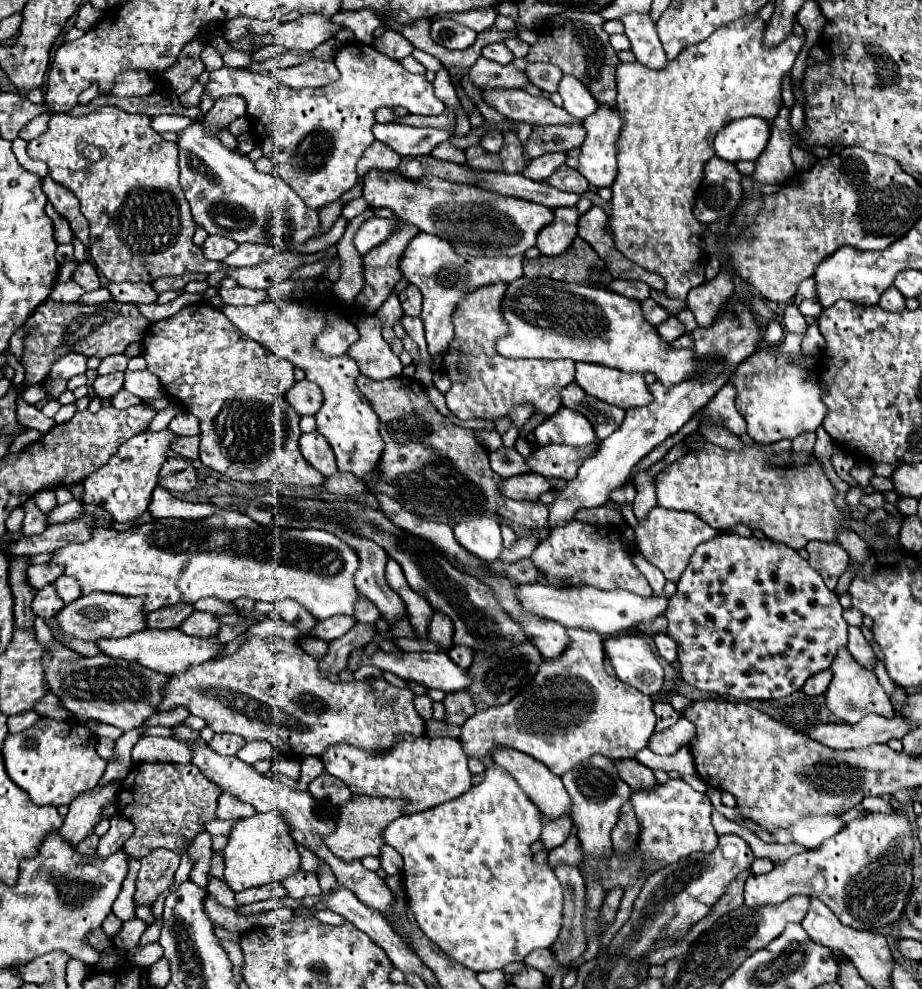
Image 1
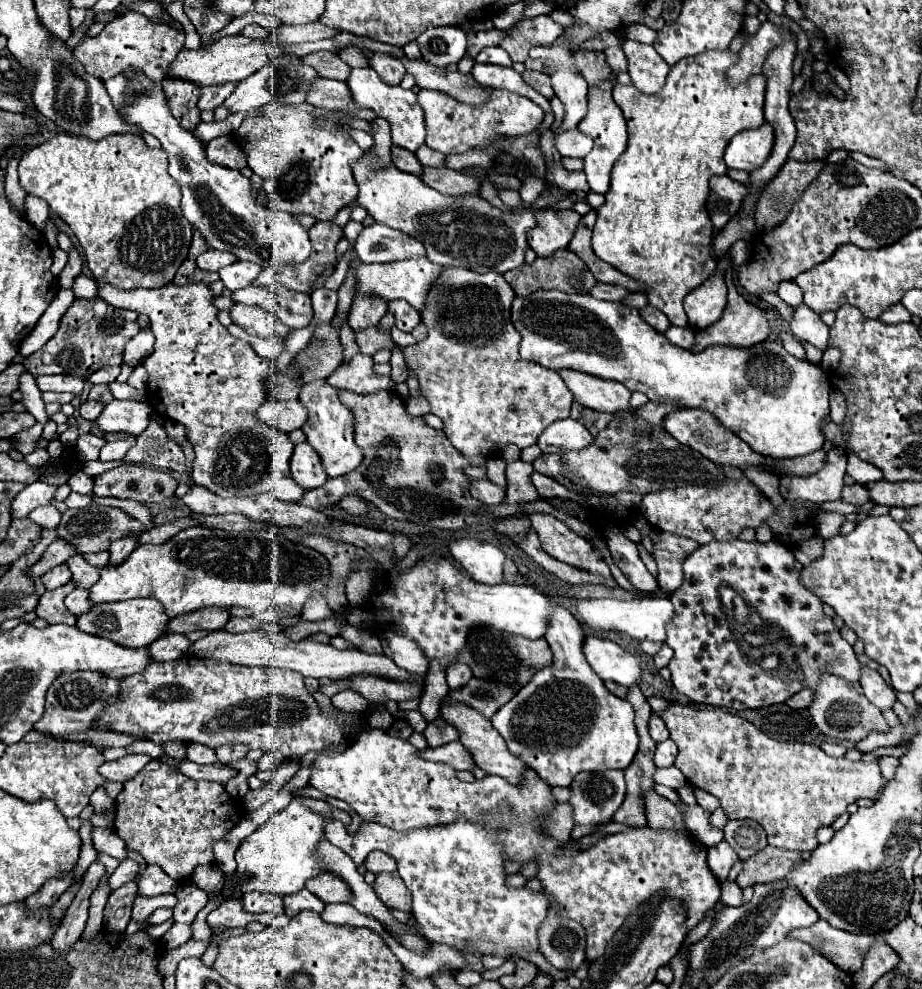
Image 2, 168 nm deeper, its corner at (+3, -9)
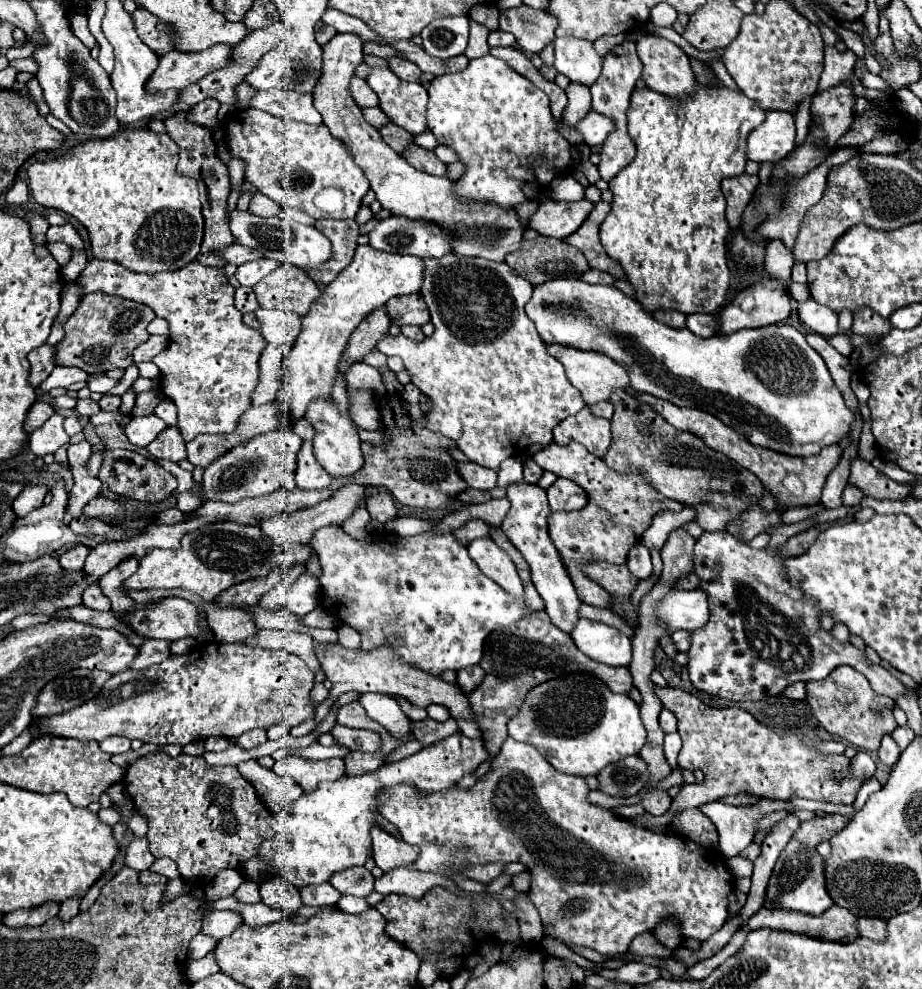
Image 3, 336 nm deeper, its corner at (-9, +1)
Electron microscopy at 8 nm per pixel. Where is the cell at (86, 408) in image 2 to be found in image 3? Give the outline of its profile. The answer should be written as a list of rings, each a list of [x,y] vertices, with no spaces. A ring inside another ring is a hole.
[[[87,398],[87,400],[77,400],[75,410],[79,412],[79,416],[89,418],[89,416],[93,416],[93,414],[97,414],[97,412],[99,412],[99,404],[97,404],[97,402],[93,402],[91,398]]]

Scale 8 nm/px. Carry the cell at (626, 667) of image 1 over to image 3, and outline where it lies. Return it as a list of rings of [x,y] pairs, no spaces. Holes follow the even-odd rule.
[[[581,618],[571,638],[575,646],[595,662],[607,666],[629,666],[631,662],[631,640],[607,624]]]

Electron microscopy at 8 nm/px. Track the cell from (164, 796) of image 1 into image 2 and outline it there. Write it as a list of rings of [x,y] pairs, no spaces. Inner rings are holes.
[[[151,760],[135,778],[123,784],[123,792],[115,798],[115,832],[125,840],[127,848],[139,852],[147,864],[161,866],[171,878],[185,880],[185,874],[191,874],[195,866],[213,862],[213,842],[223,838],[243,815],[241,803],[227,796],[223,784],[193,780],[173,770],[169,764],[161,760]]]

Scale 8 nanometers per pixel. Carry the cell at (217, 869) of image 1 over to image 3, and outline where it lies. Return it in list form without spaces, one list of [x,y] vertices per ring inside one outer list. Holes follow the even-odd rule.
[[[223,910],[223,912],[209,912],[205,918],[203,918],[203,926],[201,926],[201,932],[211,936],[211,938],[225,938],[229,936],[239,924],[243,922],[243,918],[237,914],[237,912],[231,912],[231,910]]]

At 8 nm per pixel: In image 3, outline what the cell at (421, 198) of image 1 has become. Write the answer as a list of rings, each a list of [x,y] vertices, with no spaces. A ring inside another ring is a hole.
[[[335,34],[323,50],[323,76],[313,90],[313,106],[323,116],[323,124],[339,138],[351,152],[355,164],[363,170],[371,182],[373,192],[383,208],[391,214],[421,218],[439,224],[453,236],[453,252],[459,256],[479,256],[493,262],[503,262],[509,252],[515,252],[523,240],[523,226],[515,210],[503,210],[495,204],[463,202],[453,196],[453,182],[443,176],[431,176],[427,172],[409,166],[397,152],[393,152],[361,114],[361,108],[349,94],[349,80],[355,68],[363,62],[363,40],[357,34]]]

